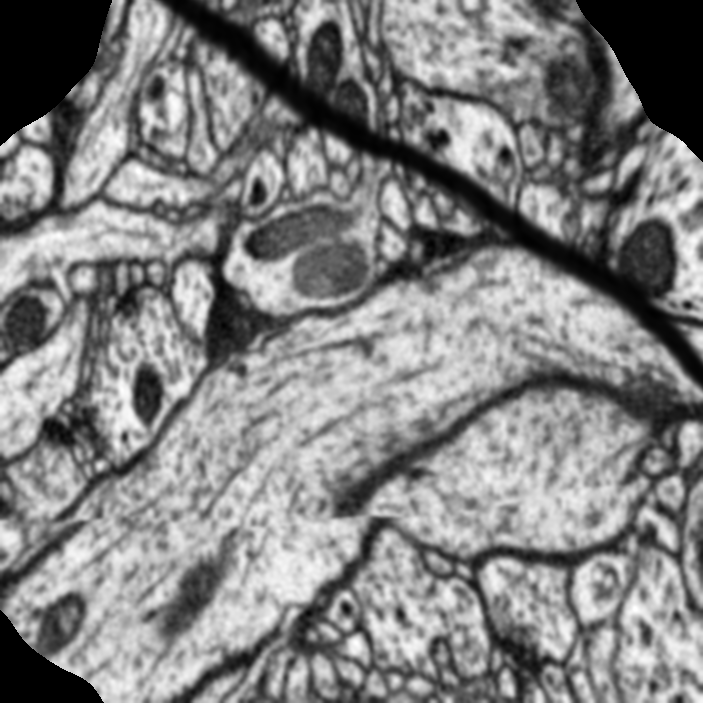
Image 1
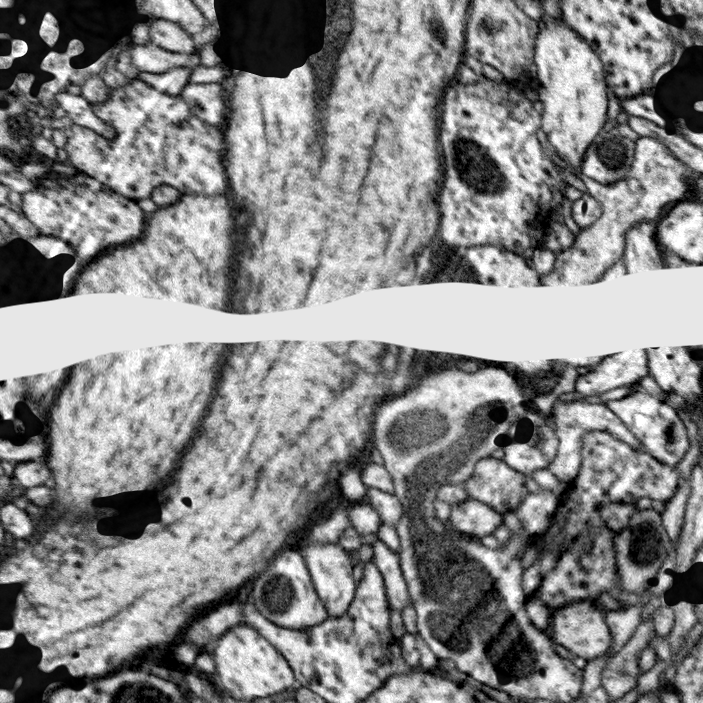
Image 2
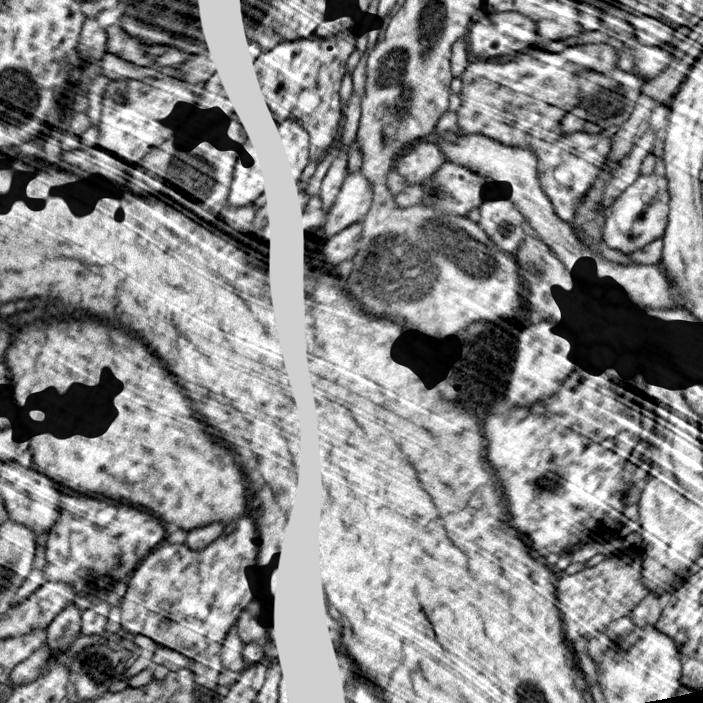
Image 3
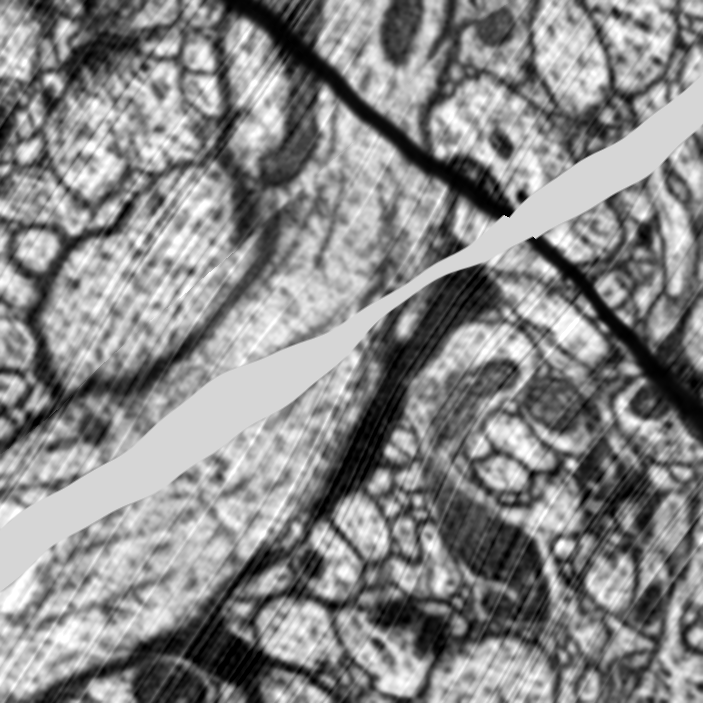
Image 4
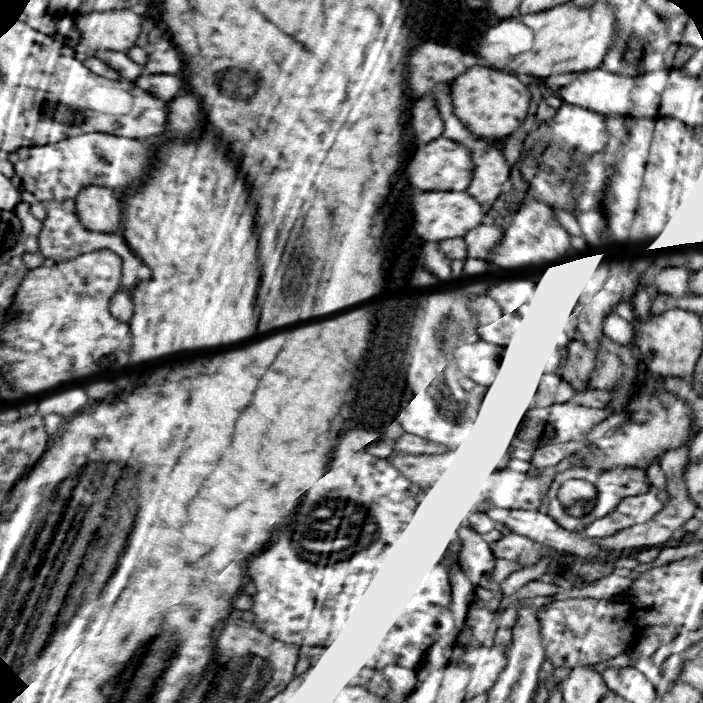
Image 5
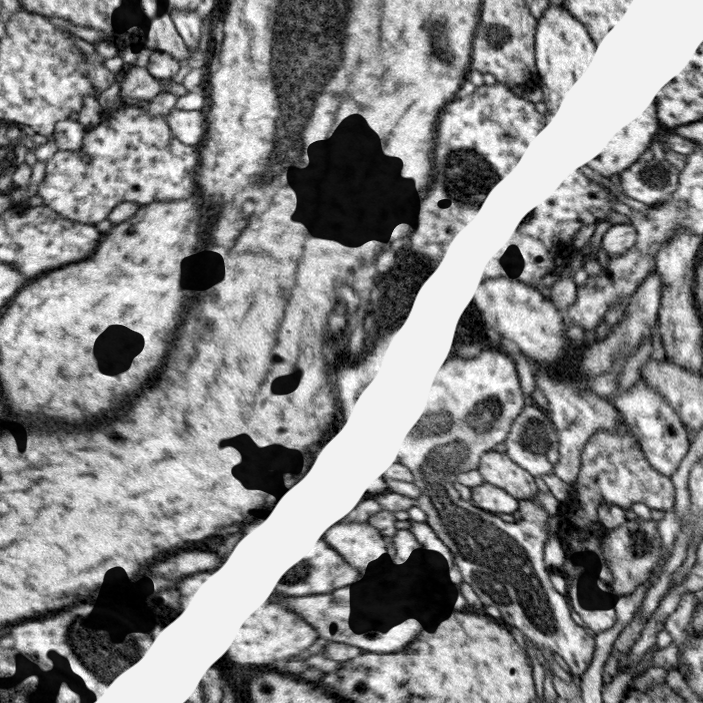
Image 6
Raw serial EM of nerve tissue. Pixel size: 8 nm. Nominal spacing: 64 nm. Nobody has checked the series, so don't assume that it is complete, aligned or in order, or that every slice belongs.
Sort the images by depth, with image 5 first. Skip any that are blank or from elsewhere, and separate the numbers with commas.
5, 4, 6, 2, 1, 3

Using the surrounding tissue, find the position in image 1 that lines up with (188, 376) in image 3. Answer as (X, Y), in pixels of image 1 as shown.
(475, 400)

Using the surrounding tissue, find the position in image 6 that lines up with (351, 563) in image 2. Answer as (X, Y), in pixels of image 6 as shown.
(382, 537)

